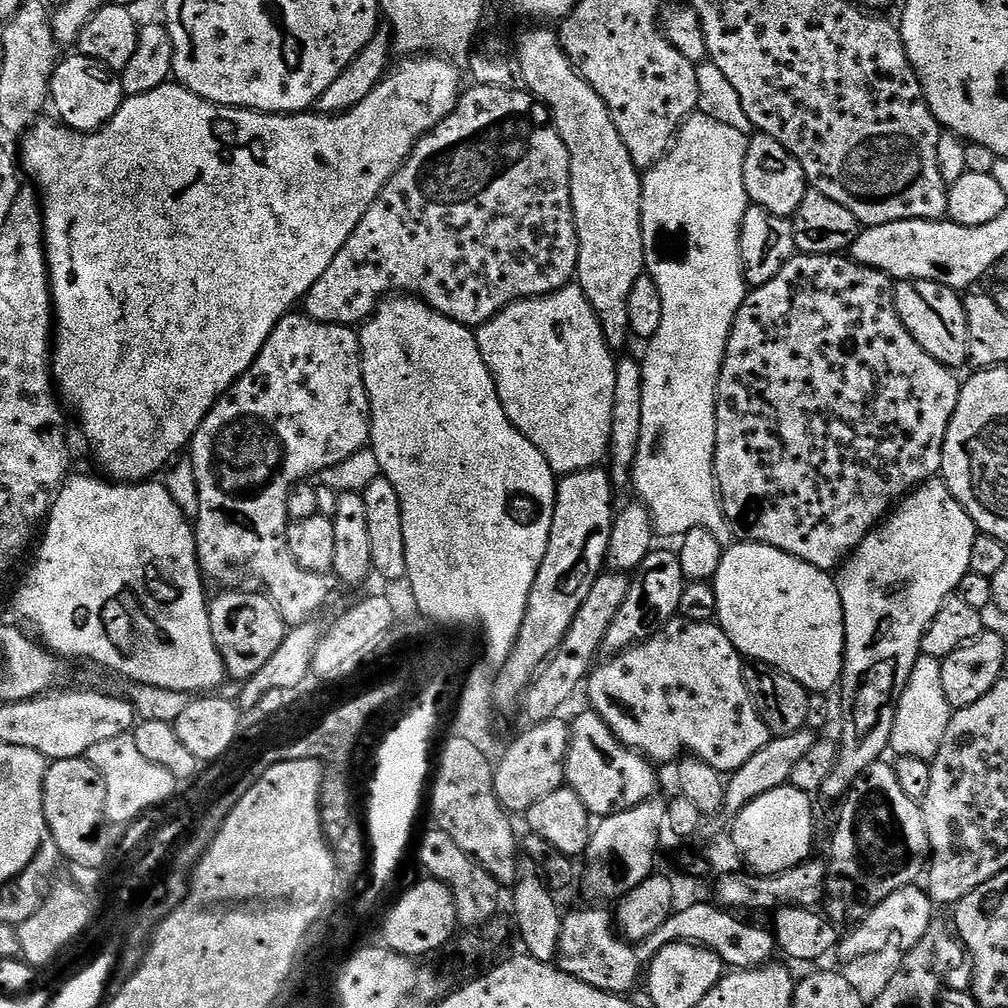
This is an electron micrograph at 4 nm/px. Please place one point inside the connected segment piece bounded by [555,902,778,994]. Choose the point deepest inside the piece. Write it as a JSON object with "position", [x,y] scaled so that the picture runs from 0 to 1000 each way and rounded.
{"position":[586,941]}

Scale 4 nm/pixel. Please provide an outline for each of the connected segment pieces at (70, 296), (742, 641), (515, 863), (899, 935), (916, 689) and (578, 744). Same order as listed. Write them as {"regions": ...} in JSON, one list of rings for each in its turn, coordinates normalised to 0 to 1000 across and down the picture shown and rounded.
{"regions":[[[[421,54],[398,61],[359,101],[355,101],[355,105],[333,115],[318,115],[310,109],[275,113],[225,107],[194,95],[178,81],[168,81],[145,93],[127,95],[110,121],[96,131],[75,131],[55,118],[46,117],[36,119],[25,130],[18,159],[23,174],[33,179],[29,180],[42,199],[44,251],[48,254],[48,284],[52,288],[54,311],[54,385],[73,413],[75,408],[83,433],[91,443],[91,452],[104,473],[115,478],[146,477],[154,473],[151,472],[154,468],[162,469],[189,441],[190,433],[206,408],[237,373],[248,367],[278,316],[291,309],[290,302],[297,303],[308,284],[323,272],[323,264],[327,264],[335,248],[343,244],[363,208],[367,208],[383,181],[401,164],[413,141],[451,109],[458,90],[457,68],[447,59]]],[[[745,538],[737,539],[730,540],[727,544],[725,542],[719,543],[718,553],[710,566],[710,574],[708,576],[710,592],[712,593],[710,615],[715,625],[720,629],[720,633],[724,633],[724,637],[728,637],[728,641],[733,645],[735,651],[742,655],[755,655],[764,661],[768,661],[773,667],[778,667],[784,673],[796,677],[796,681],[802,684],[803,688],[824,688],[824,683],[828,679],[830,682],[837,670],[837,606],[835,605],[835,593],[831,593],[831,581],[829,580],[826,568],[812,562],[804,562],[804,558],[796,558],[796,554],[788,554],[768,542],[747,540]]],[[[449,729],[440,738],[437,746],[437,759],[432,759],[431,773],[427,778],[427,790],[429,786],[429,810],[433,813],[432,820],[438,825],[446,827],[458,843],[466,851],[470,851],[478,859],[478,863],[485,865],[497,879],[511,878],[518,868],[516,853],[518,854],[518,837],[512,833],[512,821],[508,818],[509,811],[500,805],[499,800],[494,796],[488,779],[488,768],[490,765],[489,755],[484,755],[484,746],[477,739],[463,735]]],[[[908,877],[889,884],[883,891],[868,898],[847,925],[834,932],[831,948],[834,948],[836,955],[840,955],[849,952],[850,949],[876,942],[891,941],[902,944],[910,941],[925,915],[925,901],[927,902],[927,895],[923,887],[912,878]]],[[[915,649],[909,655],[907,665],[903,669],[903,677],[889,701],[884,745],[889,745],[890,751],[902,750],[923,756],[929,751],[938,732],[938,720],[942,720],[945,705],[942,696],[938,696],[938,688],[935,685],[933,656]]],[[[580,704],[571,710],[565,718],[567,731],[562,752],[563,781],[577,792],[584,808],[591,812],[617,808],[629,804],[642,794],[648,793],[651,786],[651,766],[648,755],[635,749],[620,738],[597,716],[592,706]]]]}

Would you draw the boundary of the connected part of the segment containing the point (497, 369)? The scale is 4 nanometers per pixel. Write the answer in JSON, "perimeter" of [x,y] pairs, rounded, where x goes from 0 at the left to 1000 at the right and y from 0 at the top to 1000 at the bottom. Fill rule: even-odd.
{"perimeter":[[[568,280],[553,290],[547,290],[545,294],[532,294],[528,298],[513,298],[510,302],[503,302],[497,310],[490,315],[486,315],[482,320],[477,321],[471,326],[474,347],[490,375],[490,383],[494,387],[494,395],[498,399],[498,407],[502,407],[502,415],[511,425],[542,454],[542,458],[548,463],[548,467],[557,473],[564,472],[570,468],[580,468],[582,464],[590,464],[596,459],[595,456],[604,451],[605,445],[605,419],[609,411],[609,379],[611,378],[611,359],[612,354],[608,346],[603,344],[601,335],[597,331],[597,323],[593,319],[593,312],[589,312],[589,304],[581,296],[581,292],[575,287],[574,281]]]}

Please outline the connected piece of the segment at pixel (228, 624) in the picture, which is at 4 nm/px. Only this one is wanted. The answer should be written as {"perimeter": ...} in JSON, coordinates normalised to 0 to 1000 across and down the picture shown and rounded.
{"perimeter":[[[218,585],[213,592],[209,592],[206,600],[206,612],[208,613],[208,625],[212,629],[212,641],[216,643],[216,649],[222,658],[222,666],[231,676],[241,677],[246,675],[280,641],[284,620],[280,609],[272,601],[272,597],[266,594],[261,586],[258,587],[234,587],[238,585]]]}

